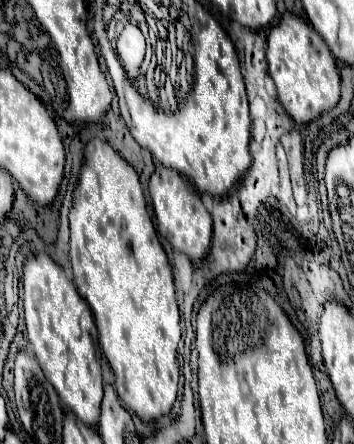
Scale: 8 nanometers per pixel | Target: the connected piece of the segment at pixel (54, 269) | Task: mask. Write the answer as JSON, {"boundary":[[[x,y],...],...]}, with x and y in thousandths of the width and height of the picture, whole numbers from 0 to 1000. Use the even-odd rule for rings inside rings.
{"boundary":[[[88,572],[65,590],[65,689],[76,757],[93,793],[121,829],[127,851],[150,865],[167,901],[218,932],[218,941],[268,959],[291,901],[285,784],[274,770],[274,734],[251,685],[223,667],[212,640],[178,604],[133,572]]]}

